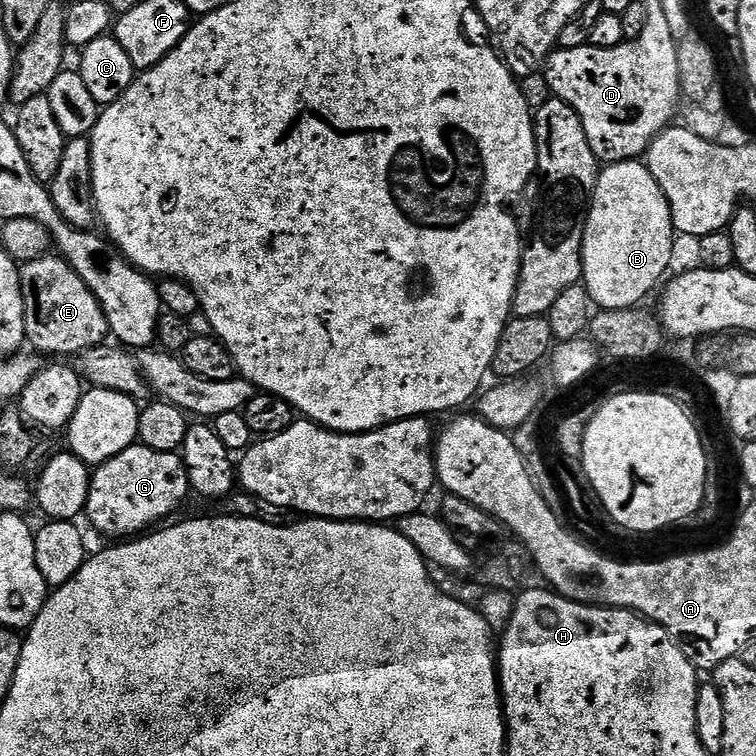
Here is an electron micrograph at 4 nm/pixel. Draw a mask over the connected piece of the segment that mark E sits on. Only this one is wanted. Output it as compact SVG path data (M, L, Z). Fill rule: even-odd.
M49 254L20 269L24 317L26 318L26 340L33 344L37 353L50 358L66 358L99 348L109 339L106 314L94 298L90 286L78 278L78 274L59 255Z

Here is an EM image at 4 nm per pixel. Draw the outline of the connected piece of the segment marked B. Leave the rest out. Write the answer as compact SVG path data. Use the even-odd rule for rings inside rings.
M623 160L601 167L592 192L592 203L588 206L582 246L582 283L593 305L600 310L643 305L644 299L655 290L656 283L658 288L669 275L672 236L674 229L666 194L662 194L658 182L654 182L654 174L650 174L647 163Z

